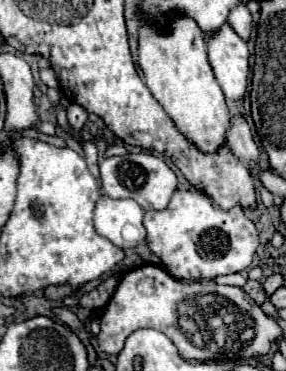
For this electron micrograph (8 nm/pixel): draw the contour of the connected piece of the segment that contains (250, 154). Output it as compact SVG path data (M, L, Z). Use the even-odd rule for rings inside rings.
M241 115L231 117L231 125L227 129L227 145L239 159L247 161L249 167L255 167L255 163L259 161L259 149L253 141L247 121Z

